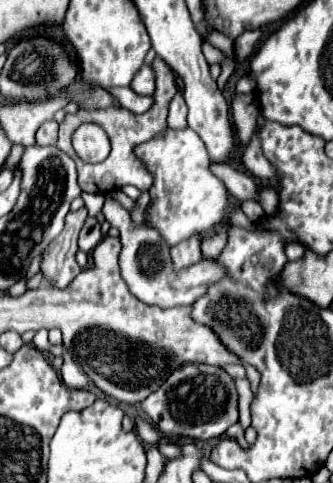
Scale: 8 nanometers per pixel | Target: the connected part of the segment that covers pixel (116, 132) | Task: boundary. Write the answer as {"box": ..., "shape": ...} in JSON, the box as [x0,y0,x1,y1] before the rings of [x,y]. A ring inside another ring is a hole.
{"box":[57,57,177,192],"shape":[[[155,57],[151,66],[157,76],[155,80],[155,92],[153,92],[153,106],[143,112],[143,114],[133,114],[127,108],[105,108],[105,110],[85,110],[79,114],[65,114],[65,120],[59,124],[59,140],[57,140],[57,148],[67,152],[75,162],[77,162],[77,174],[79,174],[79,186],[83,192],[109,192],[109,190],[119,190],[127,184],[139,188],[141,192],[147,192],[149,186],[153,184],[153,176],[149,176],[143,168],[143,164],[137,160],[137,156],[133,154],[133,148],[141,142],[151,140],[155,134],[163,132],[167,126],[167,106],[171,102],[171,98],[175,96],[177,88],[175,88],[175,74],[173,70],[159,58]],[[83,122],[95,122],[99,126],[103,126],[109,134],[111,140],[111,154],[109,158],[105,158],[99,164],[81,164],[79,156],[75,154],[73,146],[71,146],[71,136],[73,132],[79,128],[79,124]]]}

